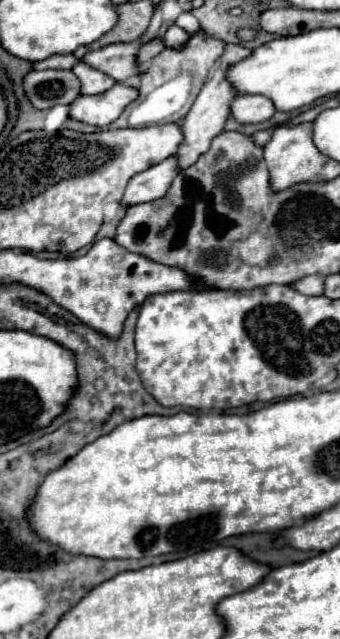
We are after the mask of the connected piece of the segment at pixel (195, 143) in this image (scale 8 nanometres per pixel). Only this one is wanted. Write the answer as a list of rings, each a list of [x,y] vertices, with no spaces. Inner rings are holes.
[[[226,43],[226,49],[224,49],[224,53],[222,53],[222,57],[220,57],[220,63],[216,65],[216,69],[210,71],[210,74],[208,74],[205,79],[204,87],[200,89],[200,93],[198,93],[198,97],[196,97],[196,101],[194,101],[194,105],[190,107],[190,111],[186,113],[186,117],[182,119],[180,129],[182,129],[184,139],[182,139],[182,143],[178,145],[178,151],[174,153],[174,159],[176,159],[180,171],[192,167],[192,165],[198,161],[198,157],[210,147],[210,141],[212,141],[218,133],[222,133],[224,121],[230,117],[230,101],[234,99],[234,89],[230,89],[230,83],[224,81],[222,73],[224,73],[224,69],[226,69],[226,65],[230,65],[230,63],[234,63],[234,61],[240,61],[242,57],[248,57],[248,55],[250,55],[250,49],[246,49],[244,45]]]

